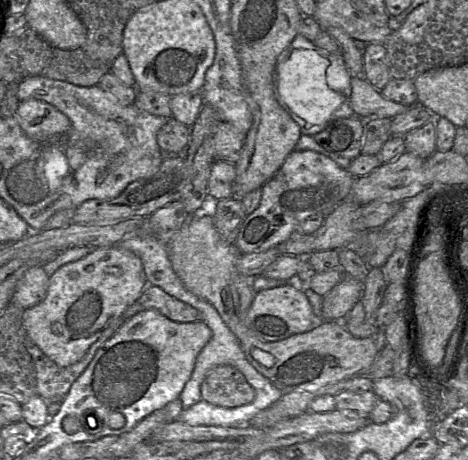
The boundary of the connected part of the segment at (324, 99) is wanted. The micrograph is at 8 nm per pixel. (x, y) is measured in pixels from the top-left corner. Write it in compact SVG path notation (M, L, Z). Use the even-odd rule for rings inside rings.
M297 34L285 56L275 69L275 97L280 106L299 125L301 136L295 150L312 150L333 160L341 168L348 170L350 159L336 155L319 145L313 135L324 129L329 121L354 115L349 104L351 75L341 53L329 53Z

